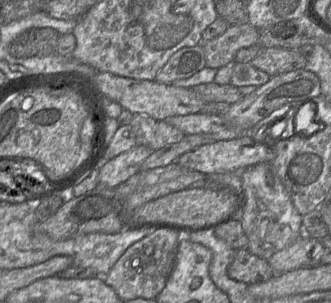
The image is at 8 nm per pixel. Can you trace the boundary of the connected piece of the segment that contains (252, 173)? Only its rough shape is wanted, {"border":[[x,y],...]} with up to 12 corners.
{"border":[[269,163],[241,171],[246,250],[266,260],[301,234],[302,215]]}

